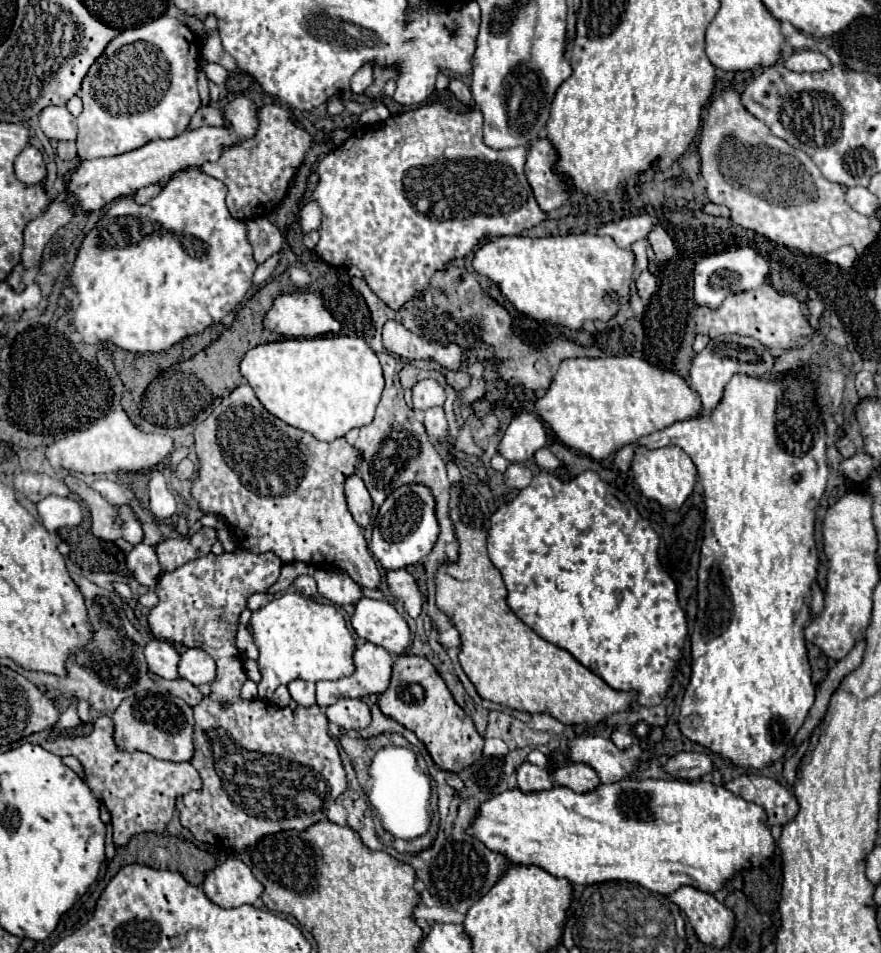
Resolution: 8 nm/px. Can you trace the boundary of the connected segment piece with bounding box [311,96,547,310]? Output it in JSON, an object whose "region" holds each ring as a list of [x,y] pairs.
{"region":[[[445,96],[441,100],[435,100],[435,102],[429,102],[429,104],[423,104],[419,108],[413,108],[405,114],[395,114],[395,116],[389,116],[387,120],[383,122],[377,122],[377,124],[369,124],[369,126],[363,126],[359,130],[359,136],[357,132],[347,140],[343,142],[339,148],[331,150],[317,166],[317,174],[319,174],[319,184],[315,186],[311,198],[319,202],[321,210],[323,210],[323,222],[321,222],[321,228],[319,228],[319,234],[321,234],[321,240],[319,244],[315,246],[313,254],[329,264],[329,266],[359,266],[359,270],[363,272],[369,288],[393,310],[401,308],[407,300],[411,300],[415,294],[419,294],[421,290],[425,290],[429,286],[429,278],[433,276],[433,272],[441,270],[449,260],[455,260],[455,258],[465,258],[473,246],[477,246],[477,242],[483,238],[483,236],[507,236],[507,234],[521,234],[523,230],[529,230],[533,226],[537,226],[539,222],[543,222],[547,218],[547,214],[539,208],[535,196],[533,196],[533,190],[525,178],[525,158],[527,158],[527,148],[523,146],[517,146],[517,148],[509,148],[509,150],[493,150],[489,148],[487,144],[483,144],[483,134],[481,134],[481,126],[483,126],[483,116],[481,112],[477,110],[475,114],[461,114],[461,112],[455,112],[451,108],[451,100]]]}

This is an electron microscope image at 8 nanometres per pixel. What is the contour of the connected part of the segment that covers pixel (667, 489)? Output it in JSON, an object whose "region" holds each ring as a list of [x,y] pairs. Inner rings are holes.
{"region":[[[637,446],[635,450],[635,458],[631,464],[635,482],[639,484],[641,492],[647,498],[655,498],[661,506],[677,510],[683,506],[683,502],[687,500],[687,496],[693,490],[695,484],[695,464],[691,462],[691,458],[677,446],[669,446],[669,448],[655,448],[649,450],[645,446]]]}

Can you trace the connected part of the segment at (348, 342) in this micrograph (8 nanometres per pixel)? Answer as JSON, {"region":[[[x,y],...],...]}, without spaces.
{"region":[[[319,336],[319,338],[287,338],[251,348],[241,360],[241,374],[255,390],[259,402],[279,420],[313,434],[319,442],[333,442],[351,428],[367,426],[383,392],[383,370],[377,354],[359,336]]]}

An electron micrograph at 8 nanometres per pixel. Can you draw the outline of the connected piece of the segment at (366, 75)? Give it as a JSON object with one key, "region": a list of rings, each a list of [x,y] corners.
{"region":[[[365,62],[353,76],[351,80],[351,90],[355,94],[361,94],[369,84],[373,82],[373,64],[371,62]]]}

